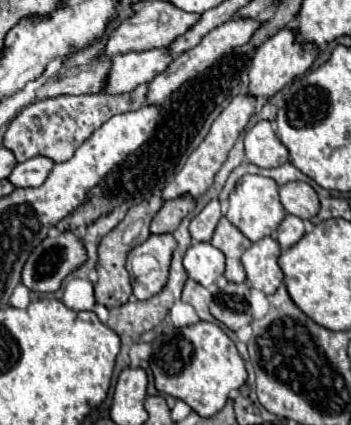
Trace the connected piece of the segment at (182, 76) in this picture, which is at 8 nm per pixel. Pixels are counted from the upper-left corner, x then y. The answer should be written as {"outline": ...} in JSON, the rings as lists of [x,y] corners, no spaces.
{"outline":[[[230,20],[230,22],[226,22],[226,24],[222,24],[222,26],[214,28],[214,30],[210,30],[210,32],[202,38],[202,42],[200,42],[198,46],[194,46],[194,48],[186,50],[184,54],[176,56],[176,58],[170,62],[170,66],[166,68],[166,72],[158,74],[158,76],[148,84],[146,102],[148,102],[148,104],[154,104],[154,106],[160,106],[160,104],[162,104],[172,92],[176,92],[182,84],[186,84],[190,78],[198,76],[198,74],[204,72],[208,66],[212,66],[212,62],[214,62],[216,58],[220,58],[222,54],[230,52],[230,50],[236,48],[236,46],[246,44],[258,26],[260,26],[260,24],[254,22],[254,20]]]}

